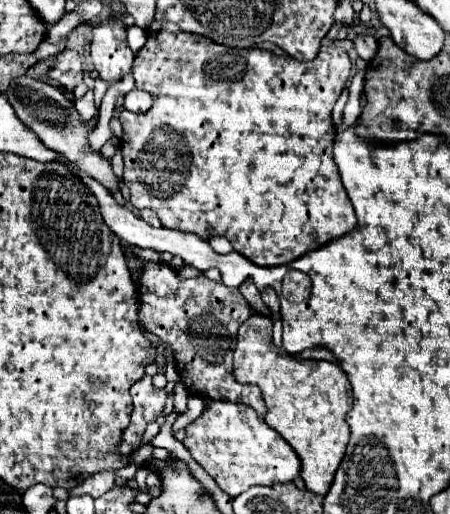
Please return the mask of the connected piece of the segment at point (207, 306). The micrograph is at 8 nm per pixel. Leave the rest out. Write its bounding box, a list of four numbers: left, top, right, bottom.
[139,263,265,417]

